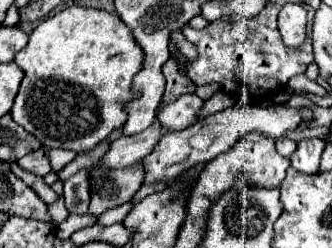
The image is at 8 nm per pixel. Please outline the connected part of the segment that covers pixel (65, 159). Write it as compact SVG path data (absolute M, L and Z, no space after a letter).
M53 148L48 152L48 157L53 171L59 171L72 161L76 156L77 152L72 150L66 150L62 148Z

